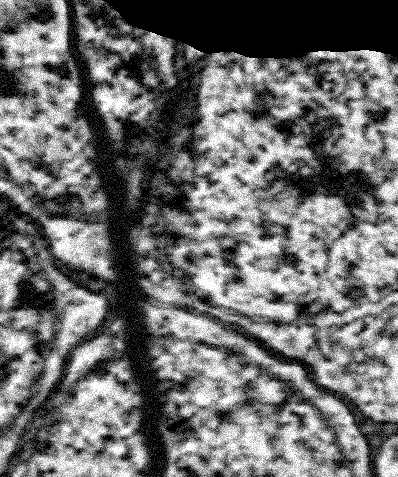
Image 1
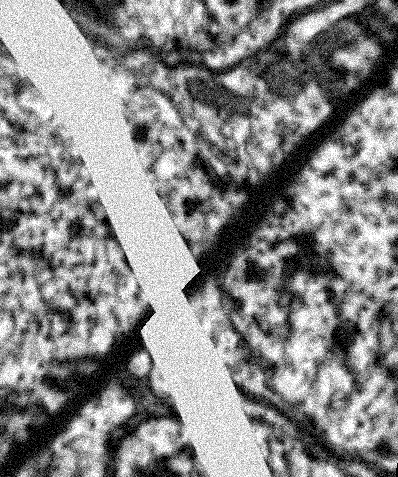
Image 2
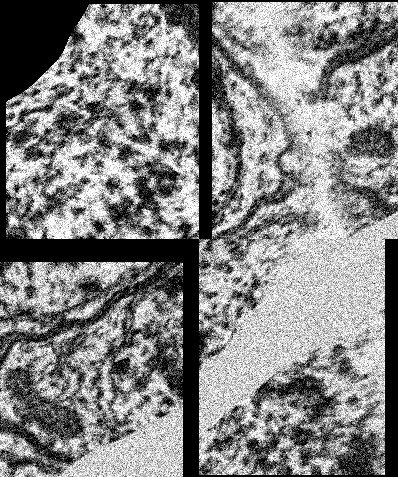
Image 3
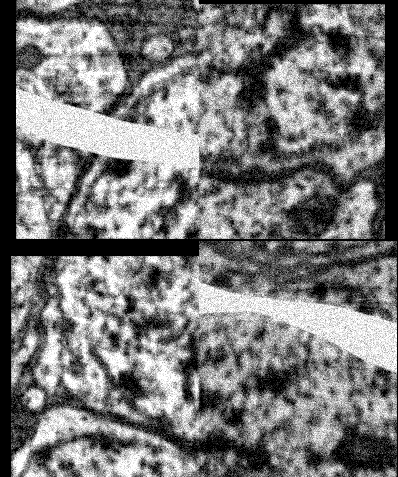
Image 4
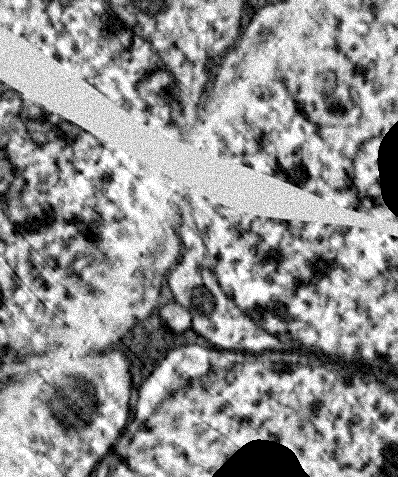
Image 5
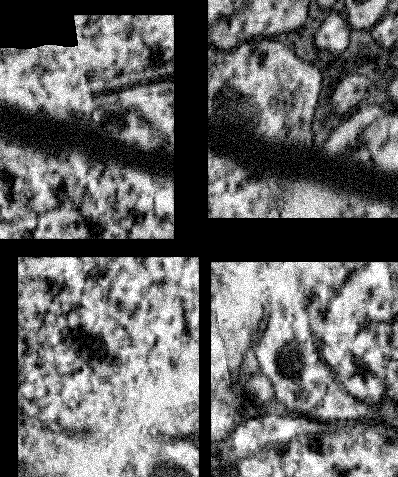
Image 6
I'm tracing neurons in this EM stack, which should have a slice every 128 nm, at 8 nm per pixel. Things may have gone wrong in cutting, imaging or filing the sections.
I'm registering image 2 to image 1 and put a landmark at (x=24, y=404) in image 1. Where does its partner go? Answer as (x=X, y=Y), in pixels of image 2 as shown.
(x=315, y=456)

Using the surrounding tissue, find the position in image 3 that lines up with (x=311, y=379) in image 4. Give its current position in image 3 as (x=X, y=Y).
(x=226, y=455)

